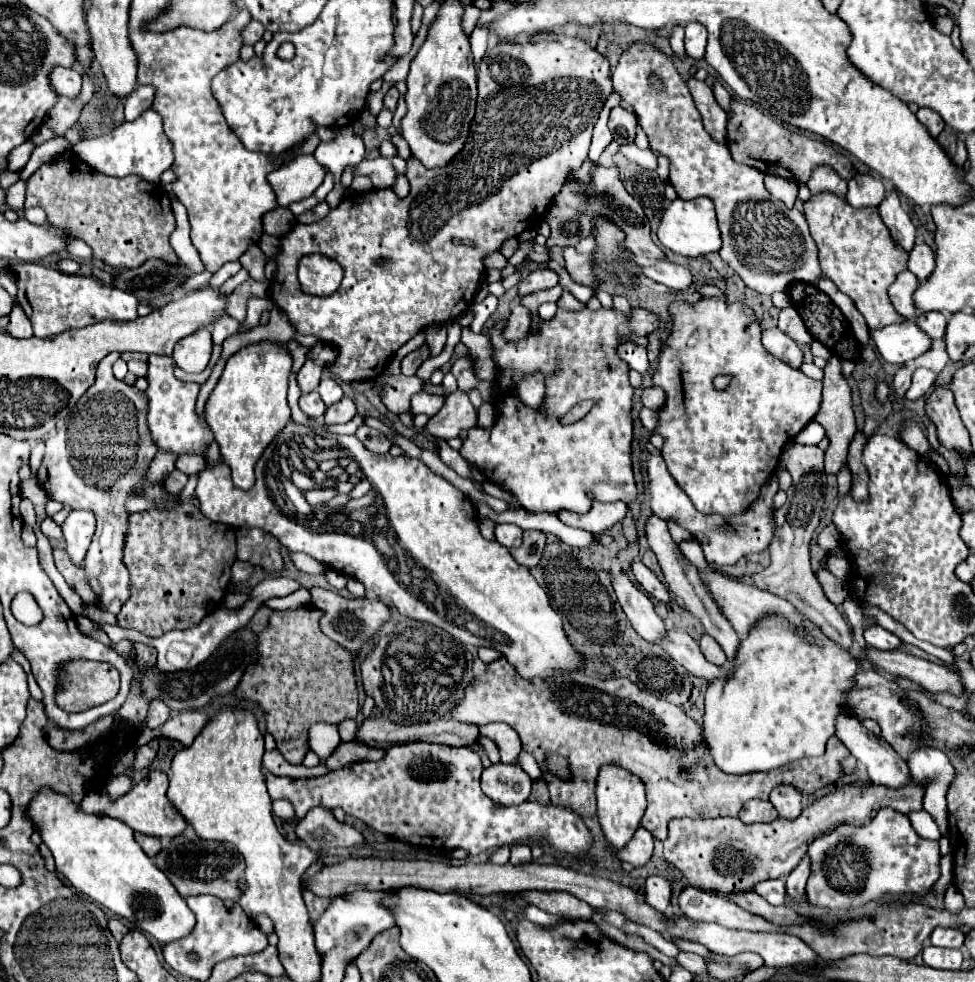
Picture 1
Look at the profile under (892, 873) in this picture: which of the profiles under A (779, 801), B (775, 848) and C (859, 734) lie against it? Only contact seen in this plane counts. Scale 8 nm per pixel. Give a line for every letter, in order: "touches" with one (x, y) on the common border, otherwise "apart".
A: apart
B: touches (855, 825)
C: apart

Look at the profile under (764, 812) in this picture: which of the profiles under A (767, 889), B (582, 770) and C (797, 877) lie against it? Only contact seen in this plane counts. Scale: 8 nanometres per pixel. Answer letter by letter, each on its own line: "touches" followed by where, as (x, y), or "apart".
A: apart
B: touches (751, 799)
C: apart

